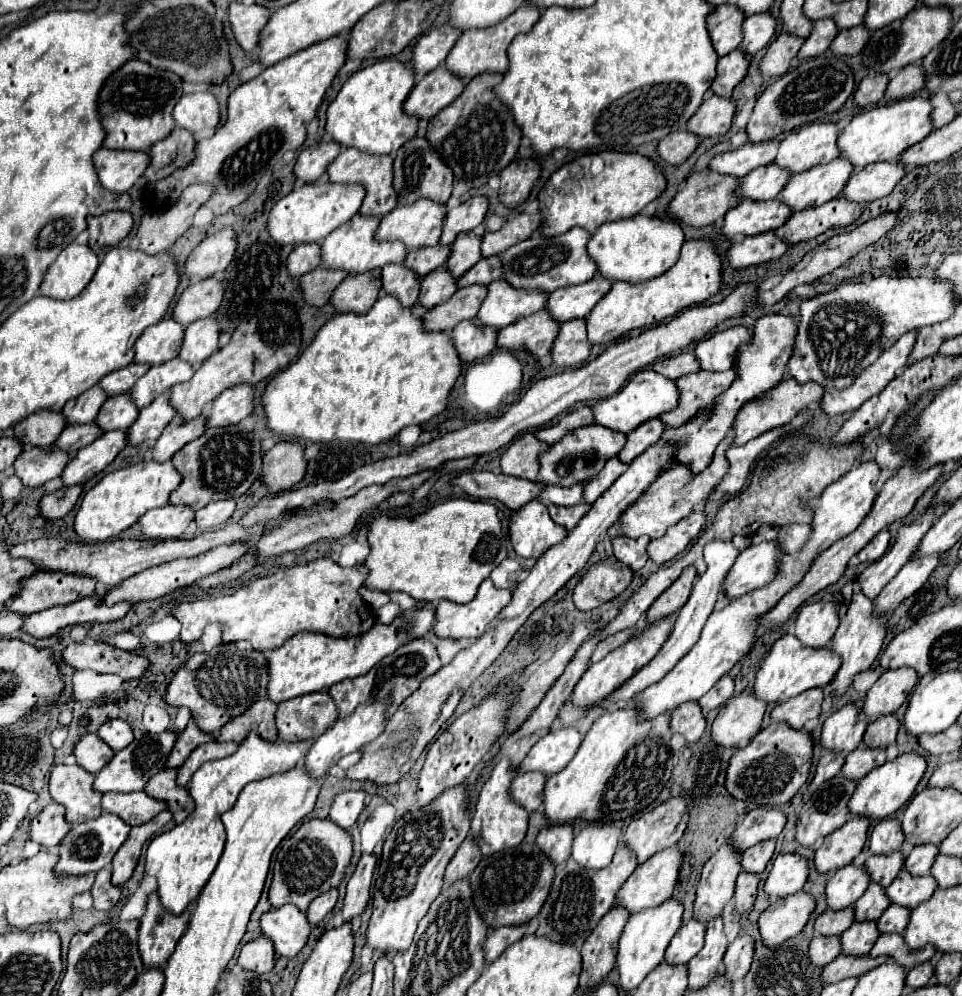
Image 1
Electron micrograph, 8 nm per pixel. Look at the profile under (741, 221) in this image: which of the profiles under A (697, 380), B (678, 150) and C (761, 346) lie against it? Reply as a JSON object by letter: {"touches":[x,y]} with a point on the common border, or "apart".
{"A":"apart","B":"apart","C":"apart"}

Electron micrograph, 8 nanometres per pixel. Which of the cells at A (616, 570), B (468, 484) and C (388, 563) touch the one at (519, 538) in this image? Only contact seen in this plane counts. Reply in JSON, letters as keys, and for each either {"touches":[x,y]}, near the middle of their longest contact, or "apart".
{"A":"apart","B":{"touches":[525,504]},"C":{"touches":[508,537]}}

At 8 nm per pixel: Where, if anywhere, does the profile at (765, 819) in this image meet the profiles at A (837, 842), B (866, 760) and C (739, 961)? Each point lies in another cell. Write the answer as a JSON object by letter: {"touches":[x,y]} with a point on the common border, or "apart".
{"A":"apart","B":"apart","C":"apart"}

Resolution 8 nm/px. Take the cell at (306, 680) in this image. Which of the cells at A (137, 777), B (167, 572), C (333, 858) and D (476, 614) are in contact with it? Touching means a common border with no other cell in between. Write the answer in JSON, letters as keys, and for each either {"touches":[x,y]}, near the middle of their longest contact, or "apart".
{"A":"apart","B":"apart","C":"apart","D":{"touches":[435,617]}}

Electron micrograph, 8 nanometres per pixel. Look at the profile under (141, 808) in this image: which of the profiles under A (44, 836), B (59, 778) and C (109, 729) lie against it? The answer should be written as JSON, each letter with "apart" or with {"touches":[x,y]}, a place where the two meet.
{"A":"apart","B":{"touches":[100,803]},"C":"apart"}

